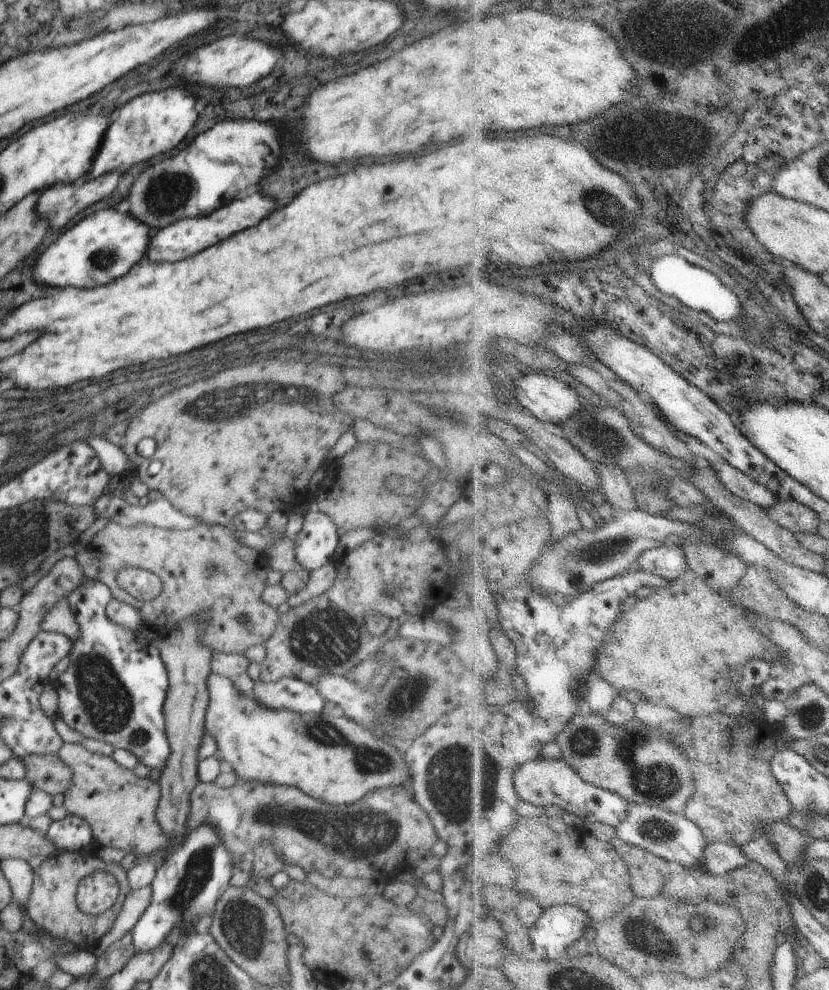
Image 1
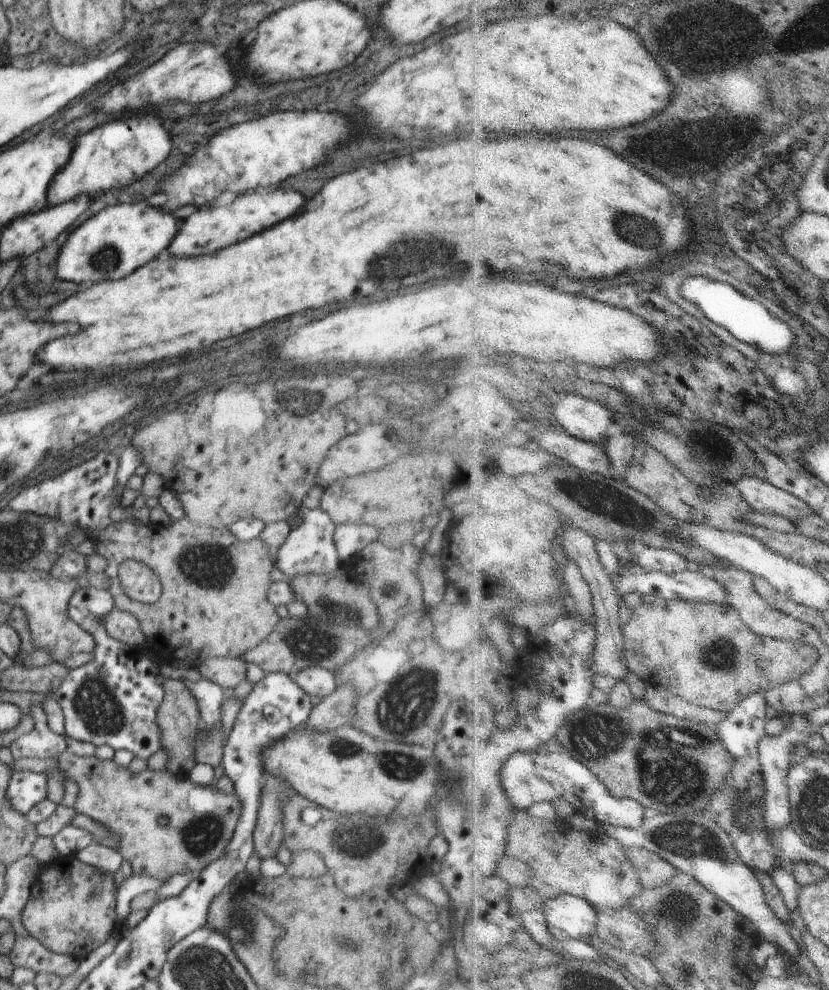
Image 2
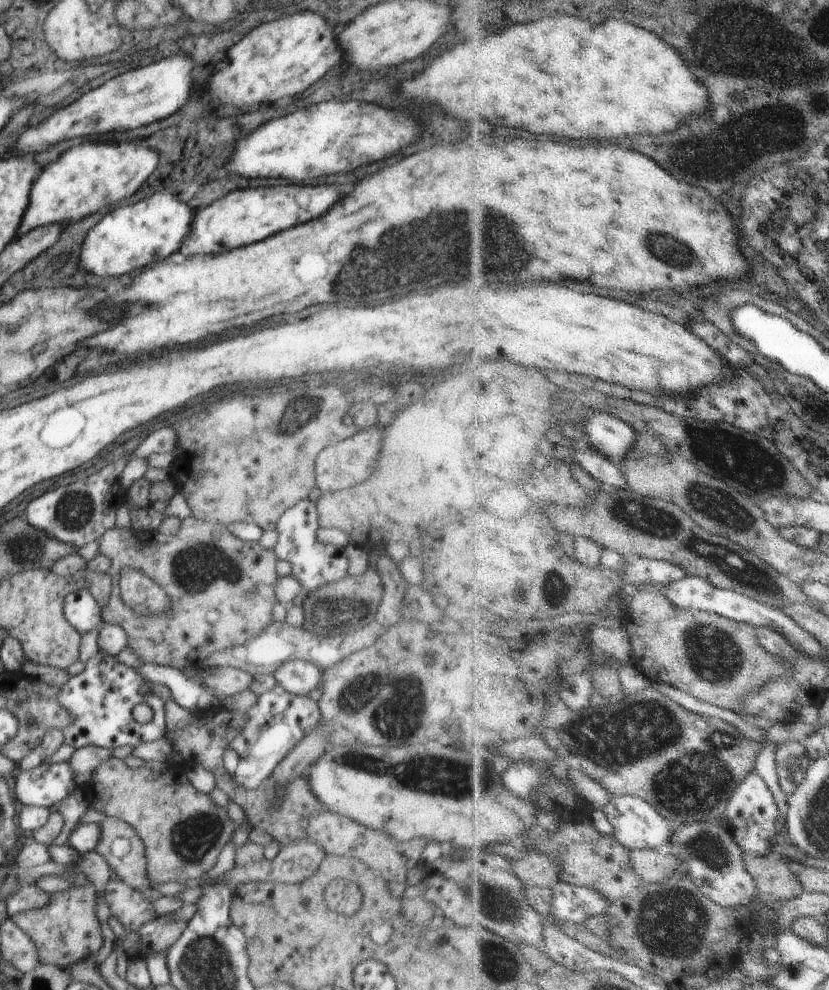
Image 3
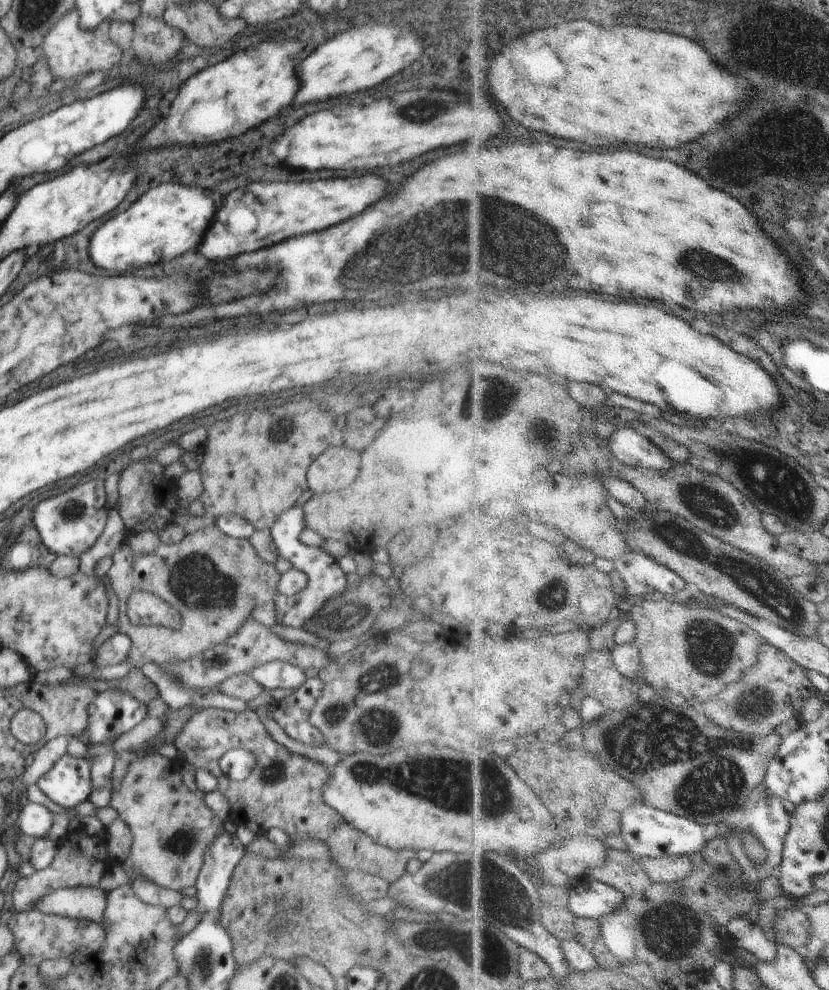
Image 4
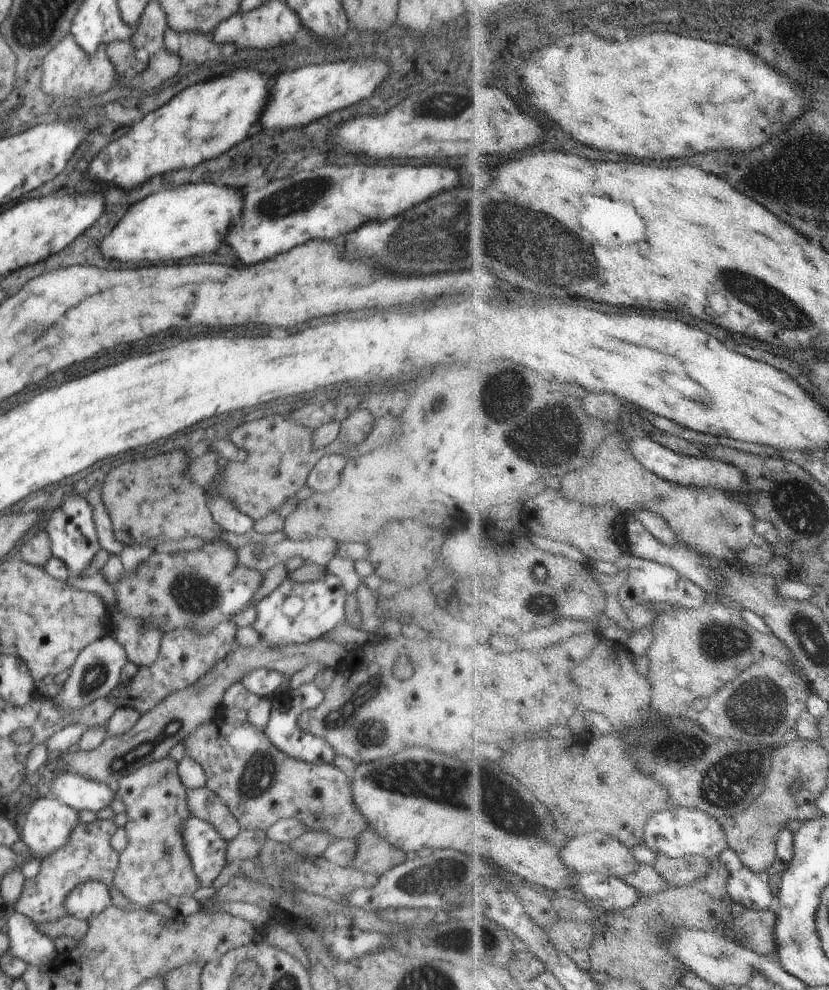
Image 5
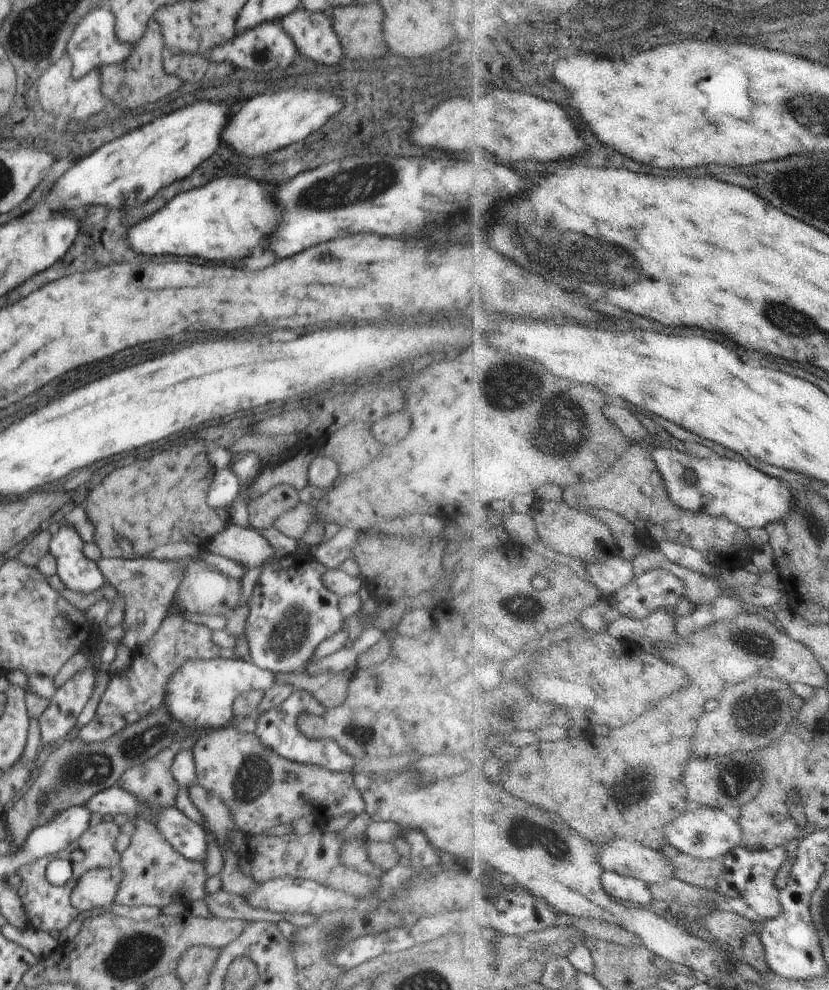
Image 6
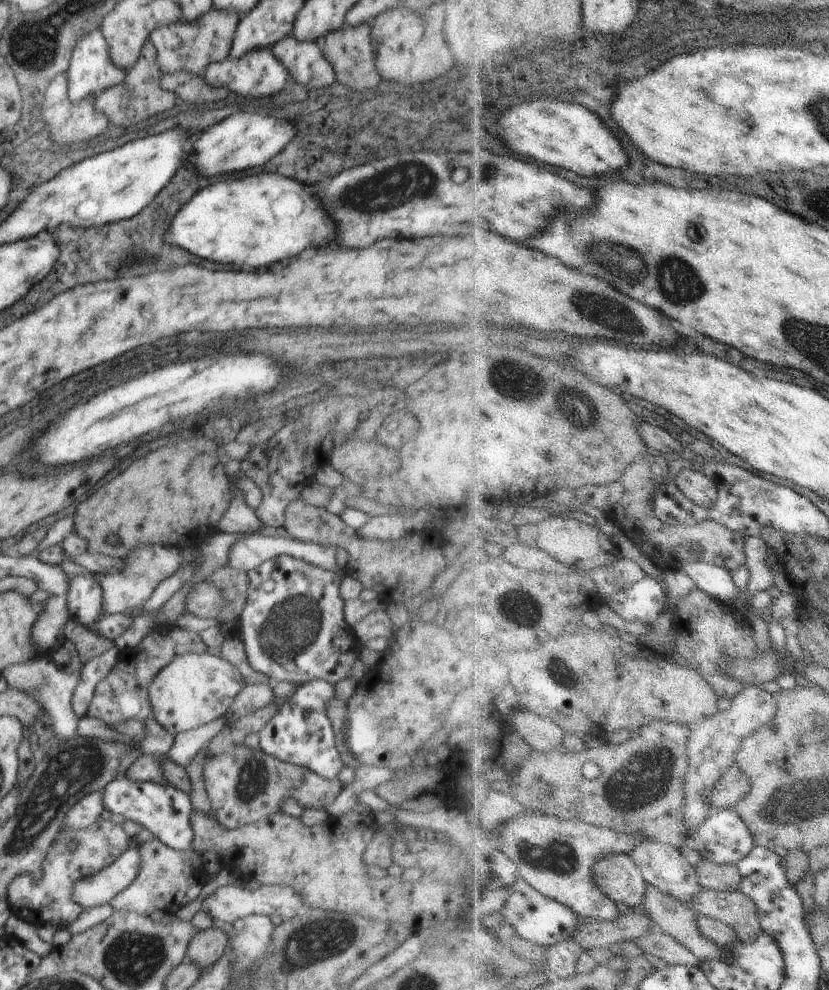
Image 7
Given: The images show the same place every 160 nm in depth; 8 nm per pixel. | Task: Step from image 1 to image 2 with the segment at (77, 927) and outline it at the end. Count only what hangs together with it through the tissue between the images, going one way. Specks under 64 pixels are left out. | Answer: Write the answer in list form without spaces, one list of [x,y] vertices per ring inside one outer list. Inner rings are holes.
[[[61,856],[38,873],[30,889],[26,906],[22,909],[22,926],[48,950],[59,955],[86,958],[90,950],[98,948],[116,935],[116,894],[114,880],[97,874],[98,869],[85,865],[75,856]]]

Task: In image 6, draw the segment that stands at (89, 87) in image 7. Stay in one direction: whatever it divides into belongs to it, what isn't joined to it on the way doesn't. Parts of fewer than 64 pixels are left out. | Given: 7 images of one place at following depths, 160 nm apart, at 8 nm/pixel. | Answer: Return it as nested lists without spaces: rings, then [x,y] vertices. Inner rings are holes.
[[[107,7],[96,8],[90,10],[84,16],[74,34],[68,41],[66,52],[72,59],[72,78],[81,79],[89,74],[90,71],[113,65],[116,63],[124,63],[131,55],[132,47],[128,43],[122,43],[116,38],[115,18],[112,11]]]

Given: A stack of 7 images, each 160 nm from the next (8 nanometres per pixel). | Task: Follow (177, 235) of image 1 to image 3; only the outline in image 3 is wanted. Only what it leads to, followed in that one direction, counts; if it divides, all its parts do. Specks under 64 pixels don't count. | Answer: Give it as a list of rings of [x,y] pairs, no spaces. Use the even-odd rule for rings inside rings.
[[[258,186],[234,190],[228,196],[215,200],[207,207],[195,210],[192,232],[182,244],[184,256],[196,254],[222,254],[226,250],[260,242],[272,234],[288,230],[296,224],[314,220],[326,214],[338,202],[338,194],[332,186]]]

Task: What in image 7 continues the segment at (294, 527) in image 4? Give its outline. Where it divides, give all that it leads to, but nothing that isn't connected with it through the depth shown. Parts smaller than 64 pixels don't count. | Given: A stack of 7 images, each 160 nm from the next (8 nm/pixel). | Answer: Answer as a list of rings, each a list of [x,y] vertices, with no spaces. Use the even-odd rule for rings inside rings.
[[[280,555],[263,562],[247,572],[249,591],[247,601],[238,619],[246,656],[256,672],[270,678],[272,684],[279,682],[305,682],[322,679],[332,686],[350,675],[356,659],[360,659],[363,644],[356,641],[353,630],[344,620],[344,599],[339,591],[340,576],[326,569],[311,565],[305,560]]]

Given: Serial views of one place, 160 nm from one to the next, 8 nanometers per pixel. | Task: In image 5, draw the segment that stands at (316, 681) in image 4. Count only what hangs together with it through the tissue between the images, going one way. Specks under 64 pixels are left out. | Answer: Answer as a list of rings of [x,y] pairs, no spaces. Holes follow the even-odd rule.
[[[304,683],[296,689],[287,689],[280,697],[272,698],[270,719],[267,728],[264,730],[270,742],[283,753],[292,758],[300,758],[302,761],[311,763],[333,764],[334,758],[338,755],[334,748],[322,737],[307,733],[299,728],[298,721],[301,711],[316,708],[323,701],[323,692],[313,683]]]

